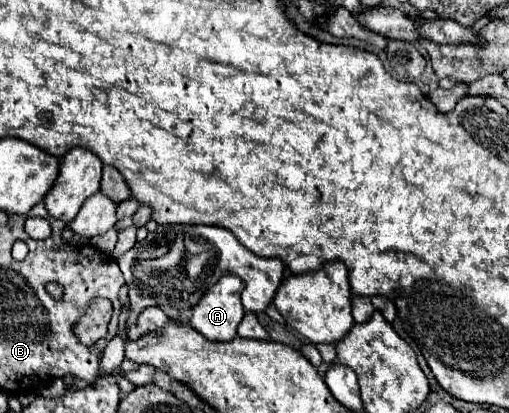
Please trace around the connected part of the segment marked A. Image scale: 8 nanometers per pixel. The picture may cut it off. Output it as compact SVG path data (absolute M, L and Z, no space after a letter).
M224 275L192 309L190 325L194 331L210 341L232 341L236 329L244 317L240 303L242 279L236 275Z

